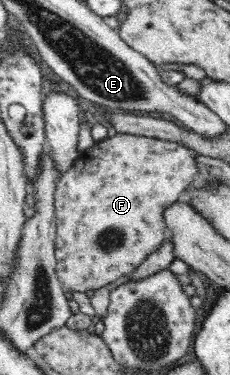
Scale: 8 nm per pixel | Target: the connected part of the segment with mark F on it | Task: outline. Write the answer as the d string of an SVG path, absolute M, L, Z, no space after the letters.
M116 133L81 151L75 163L61 175L54 192L56 271L63 288L83 293L105 288L134 271L154 253L169 235L163 211L180 201L198 165L196 152L184 144L131 133Z

